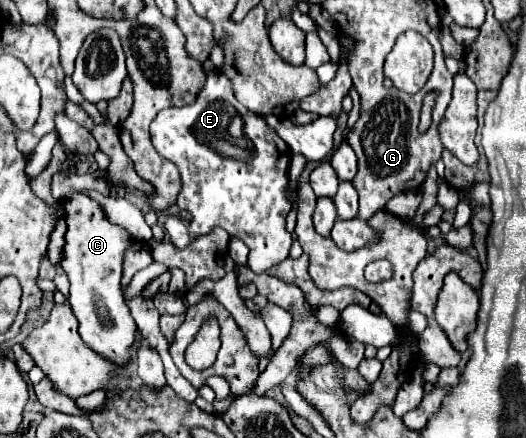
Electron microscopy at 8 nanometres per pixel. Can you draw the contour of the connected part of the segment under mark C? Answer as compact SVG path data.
M70 193L64 199L64 209L68 213L68 231L60 265L70 279L70 305L80 323L80 335L92 351L118 367L126 367L132 361L130 349L136 339L136 323L124 303L120 279L124 253L132 235L120 225L106 221L100 205L82 193Z

